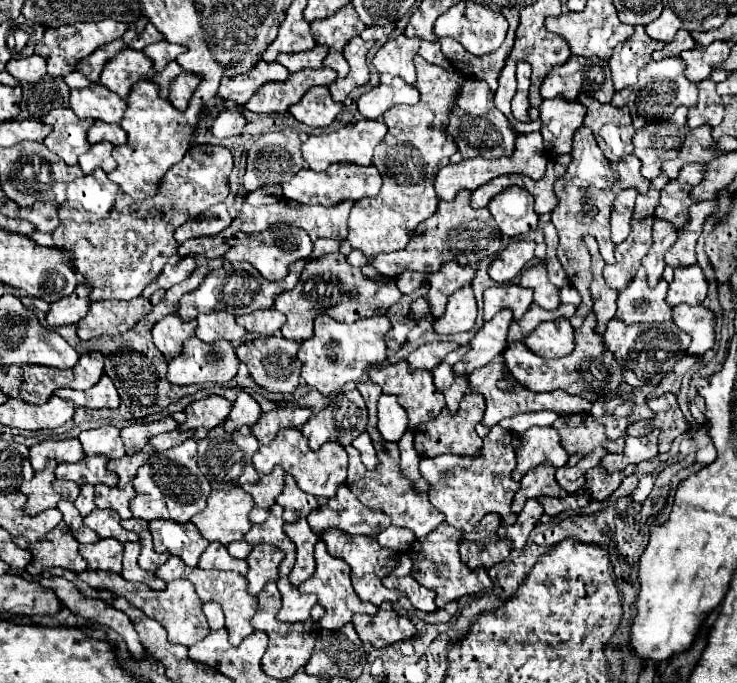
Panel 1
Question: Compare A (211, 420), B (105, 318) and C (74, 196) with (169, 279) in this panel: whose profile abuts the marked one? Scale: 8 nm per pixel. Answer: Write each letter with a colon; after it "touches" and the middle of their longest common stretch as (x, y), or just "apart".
A: apart
B: touches (150, 294)
C: apart

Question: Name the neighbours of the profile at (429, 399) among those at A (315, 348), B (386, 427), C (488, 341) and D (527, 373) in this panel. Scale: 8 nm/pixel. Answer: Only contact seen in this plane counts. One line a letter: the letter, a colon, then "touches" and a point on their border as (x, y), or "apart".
A: touches (377, 365)
B: touches (401, 406)
C: apart
D: apart

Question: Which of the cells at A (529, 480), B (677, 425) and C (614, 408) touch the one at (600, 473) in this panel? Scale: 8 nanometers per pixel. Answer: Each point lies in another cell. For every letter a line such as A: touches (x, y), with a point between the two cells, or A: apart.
A: apart
B: apart
C: apart

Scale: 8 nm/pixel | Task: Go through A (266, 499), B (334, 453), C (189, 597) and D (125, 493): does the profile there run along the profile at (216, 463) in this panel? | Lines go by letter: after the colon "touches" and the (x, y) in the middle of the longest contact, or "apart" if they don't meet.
A: touches (252, 483)
B: touches (253, 463)
C: apart
D: apart

